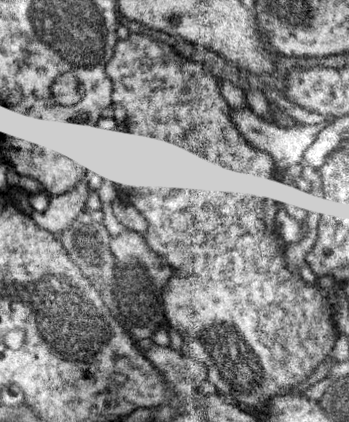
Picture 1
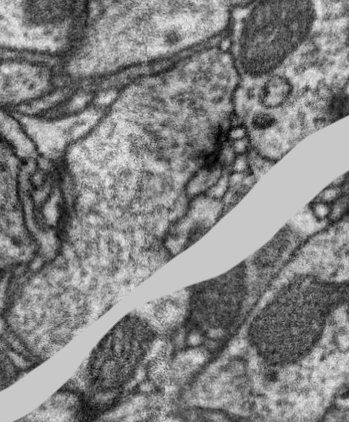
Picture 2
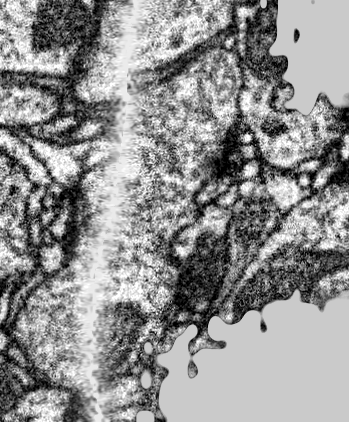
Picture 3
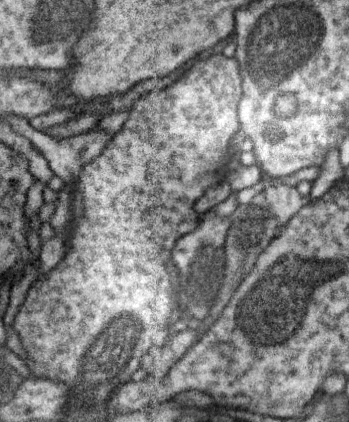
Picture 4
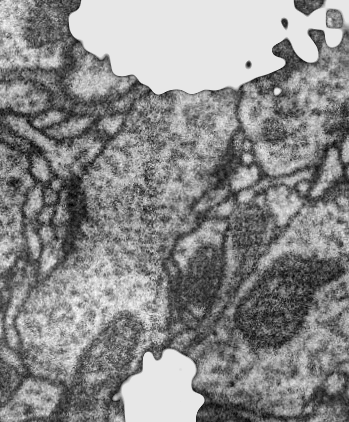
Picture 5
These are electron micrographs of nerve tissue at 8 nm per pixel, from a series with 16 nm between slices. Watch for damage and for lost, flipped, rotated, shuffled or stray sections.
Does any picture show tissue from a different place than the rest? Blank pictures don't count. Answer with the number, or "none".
none

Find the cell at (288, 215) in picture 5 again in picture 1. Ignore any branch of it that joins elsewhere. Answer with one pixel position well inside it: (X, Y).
(60, 211)

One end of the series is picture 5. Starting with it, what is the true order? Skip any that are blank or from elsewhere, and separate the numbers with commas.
5, 4, 3, 2, 1

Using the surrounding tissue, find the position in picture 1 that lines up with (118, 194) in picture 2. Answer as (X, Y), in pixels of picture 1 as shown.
(217, 223)

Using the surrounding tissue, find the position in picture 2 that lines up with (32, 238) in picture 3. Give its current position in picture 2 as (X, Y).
(27, 224)

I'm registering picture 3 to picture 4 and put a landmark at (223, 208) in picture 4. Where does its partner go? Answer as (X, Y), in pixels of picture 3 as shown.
(223, 201)

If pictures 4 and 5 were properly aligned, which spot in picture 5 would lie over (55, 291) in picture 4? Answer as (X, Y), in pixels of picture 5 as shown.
(55, 291)

